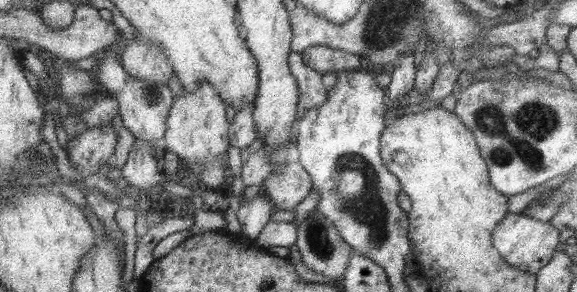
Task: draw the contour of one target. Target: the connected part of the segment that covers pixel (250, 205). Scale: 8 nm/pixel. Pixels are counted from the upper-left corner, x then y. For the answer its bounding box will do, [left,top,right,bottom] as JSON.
[235,192,273,240]

